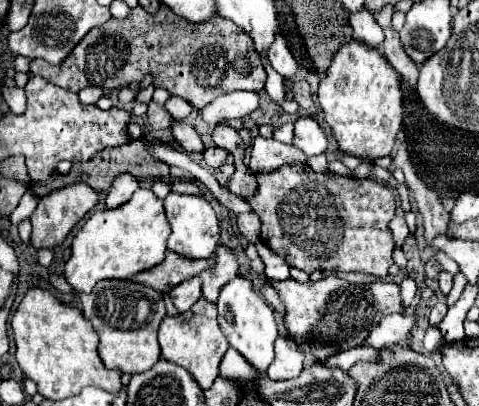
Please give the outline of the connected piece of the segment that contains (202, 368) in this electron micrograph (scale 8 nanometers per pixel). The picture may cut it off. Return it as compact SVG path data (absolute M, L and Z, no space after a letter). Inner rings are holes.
M200 296L200 300L190 308L190 320L186 320L184 314L166 314L160 322L158 342L162 346L162 358L174 360L176 364L188 368L188 372L192 372L202 390L212 386L218 378L218 364L230 346L216 322L216 304L208 302L204 296Z

